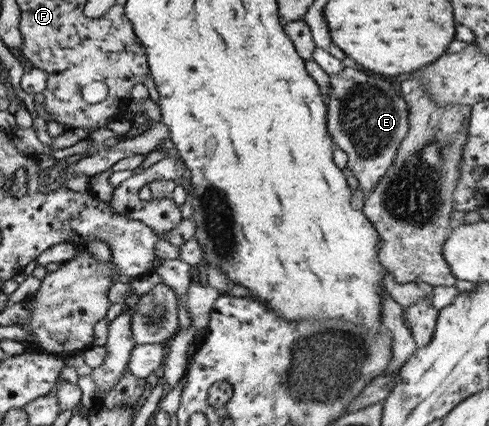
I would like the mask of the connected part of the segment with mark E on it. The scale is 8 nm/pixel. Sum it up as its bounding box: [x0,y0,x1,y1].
[328,67,408,193]

